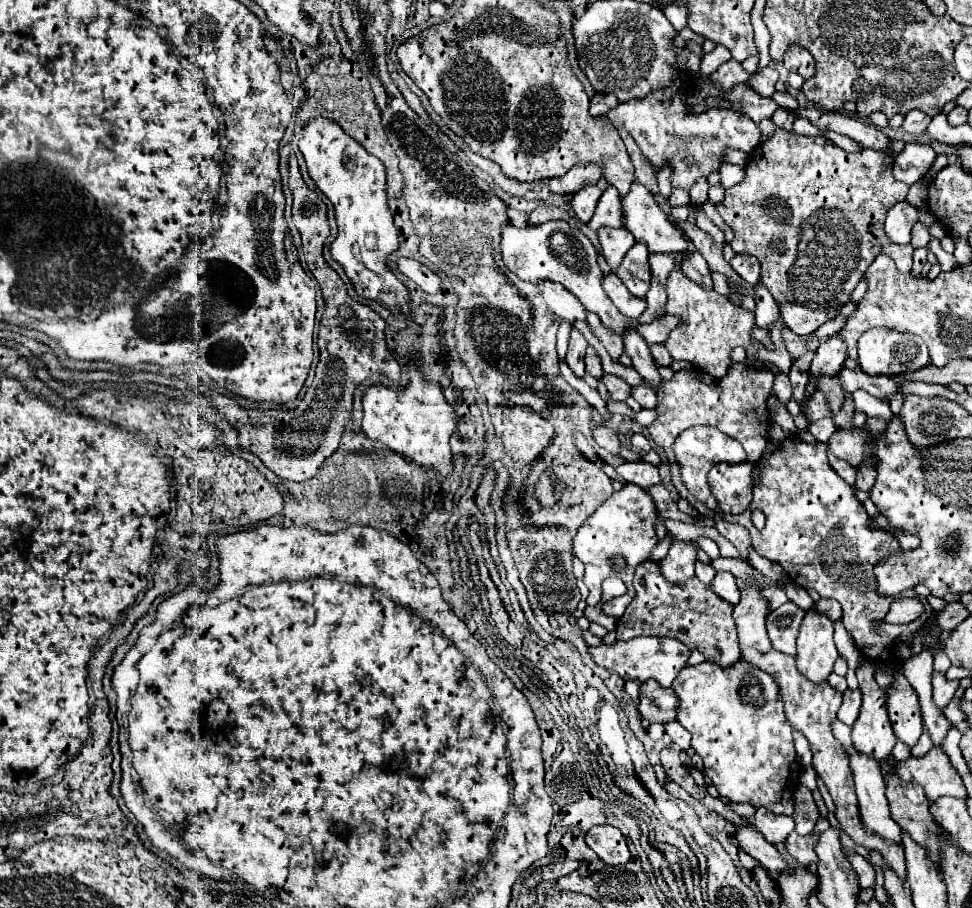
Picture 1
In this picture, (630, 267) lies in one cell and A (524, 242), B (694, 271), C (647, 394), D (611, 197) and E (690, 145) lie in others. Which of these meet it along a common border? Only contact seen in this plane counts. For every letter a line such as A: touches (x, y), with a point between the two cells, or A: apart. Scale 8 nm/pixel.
A: touches (650, 275)
B: apart
C: apart
D: apart
E: apart

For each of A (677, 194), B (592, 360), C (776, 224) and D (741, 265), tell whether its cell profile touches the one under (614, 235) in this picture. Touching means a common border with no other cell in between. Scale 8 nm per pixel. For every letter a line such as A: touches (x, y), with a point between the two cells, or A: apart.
A: apart
B: apart
C: apart
D: apart

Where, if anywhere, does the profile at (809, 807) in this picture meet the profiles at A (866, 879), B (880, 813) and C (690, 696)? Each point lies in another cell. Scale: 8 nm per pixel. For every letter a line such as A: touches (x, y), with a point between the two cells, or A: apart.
A: apart
B: apart
C: touches (793, 798)

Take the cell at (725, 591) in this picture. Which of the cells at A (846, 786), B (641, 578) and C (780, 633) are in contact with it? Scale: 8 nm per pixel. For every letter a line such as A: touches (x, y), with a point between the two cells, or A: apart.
A: touches (740, 598)
B: touches (719, 596)
C: apart

